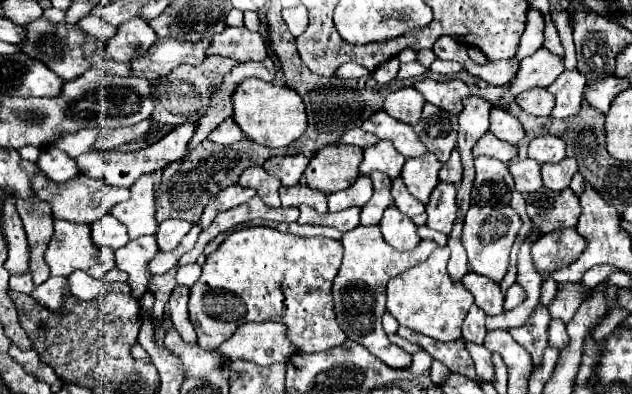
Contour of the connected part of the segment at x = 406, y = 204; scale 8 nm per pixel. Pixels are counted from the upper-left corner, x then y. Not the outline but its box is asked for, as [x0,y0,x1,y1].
[393,180,425,218]

